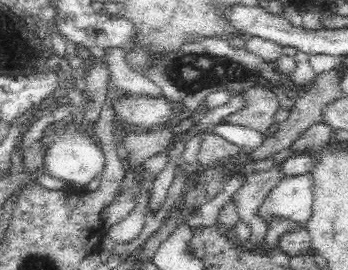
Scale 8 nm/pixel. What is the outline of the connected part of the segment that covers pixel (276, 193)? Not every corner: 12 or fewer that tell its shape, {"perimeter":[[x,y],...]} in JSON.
{"perimeter":[[312,172],[286,177],[260,214],[305,224],[313,212]]}

